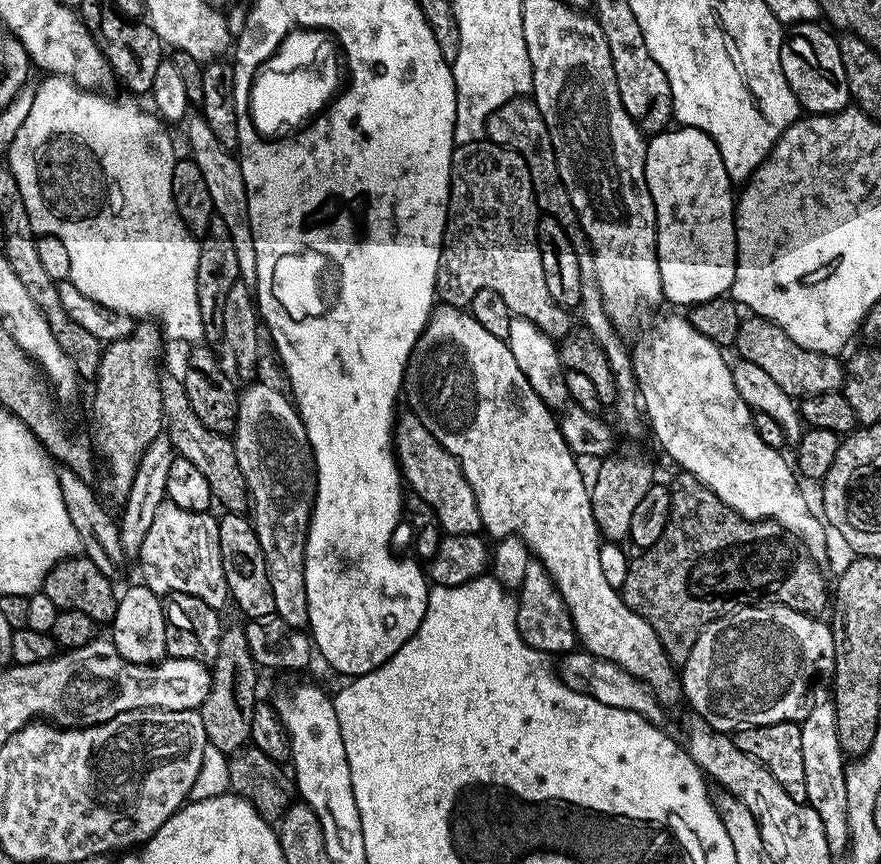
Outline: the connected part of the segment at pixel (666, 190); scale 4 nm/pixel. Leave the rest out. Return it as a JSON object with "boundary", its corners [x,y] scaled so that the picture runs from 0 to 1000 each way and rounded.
{"boundary":[[[767,146],[743,154],[731,174],[731,205],[745,244],[745,297],[754,347],[784,354],[826,343],[835,311],[835,237],[833,209],[824,201],[815,169],[791,148]]]}

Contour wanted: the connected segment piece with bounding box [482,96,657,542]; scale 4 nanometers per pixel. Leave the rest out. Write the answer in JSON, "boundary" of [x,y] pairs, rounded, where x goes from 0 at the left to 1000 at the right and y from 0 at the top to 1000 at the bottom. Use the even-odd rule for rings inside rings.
{"boundary":[[[586,111],[574,118],[565,127],[561,127],[549,140],[548,156],[558,166],[583,174],[597,188],[604,207],[604,219],[608,226],[610,242],[616,249],[629,252],[638,262],[647,275],[654,291],[658,309],[658,354],[656,370],[664,375],[666,388],[680,398],[695,425],[699,439],[699,476],[698,494],[711,508],[705,512],[704,520],[684,529],[681,543],[677,546],[677,557],[671,557],[672,594],[681,619],[690,627],[708,627],[713,625],[715,600],[720,600],[720,590],[729,576],[733,576],[733,567],[738,567],[746,554],[740,543],[740,532],[731,524],[731,519],[724,510],[733,505],[733,486],[724,466],[724,446],[717,433],[717,413],[714,404],[708,404],[708,394],[695,369],[683,354],[683,340],[679,336],[679,326],[674,322],[674,299],[667,277],[663,273],[658,258],[654,256],[654,244],[647,234],[647,225],[633,201],[633,188],[629,183],[629,169],[624,164],[624,150],[620,150],[620,141],[611,127],[607,115],[599,111]],[[699,523],[699,524],[698,524]],[[745,551],[745,552],[743,552]]]}

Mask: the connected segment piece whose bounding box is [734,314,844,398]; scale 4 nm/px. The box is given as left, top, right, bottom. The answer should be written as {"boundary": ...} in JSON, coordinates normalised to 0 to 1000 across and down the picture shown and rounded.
{"boundary":[[[846,365],[840,373],[838,391],[833,399],[839,416],[856,419],[856,424],[869,428],[888,451],[900,461],[911,461],[933,456],[934,454],[951,454],[958,447],[958,421],[952,411],[940,412],[936,407],[921,407],[906,396],[901,396],[879,373],[866,370],[863,366]]]}

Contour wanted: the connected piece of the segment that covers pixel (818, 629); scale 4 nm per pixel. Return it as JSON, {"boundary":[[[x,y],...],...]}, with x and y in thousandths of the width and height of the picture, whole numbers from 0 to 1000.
{"boundary":[[[889,699],[844,701],[808,718],[795,730],[783,762],[774,770],[775,809],[781,809],[793,832],[815,847],[830,848],[841,840],[855,843],[893,833],[910,836],[928,814],[927,807],[922,807],[922,786],[926,781],[940,785],[949,777],[951,736],[946,723],[943,727],[933,719]]]}

